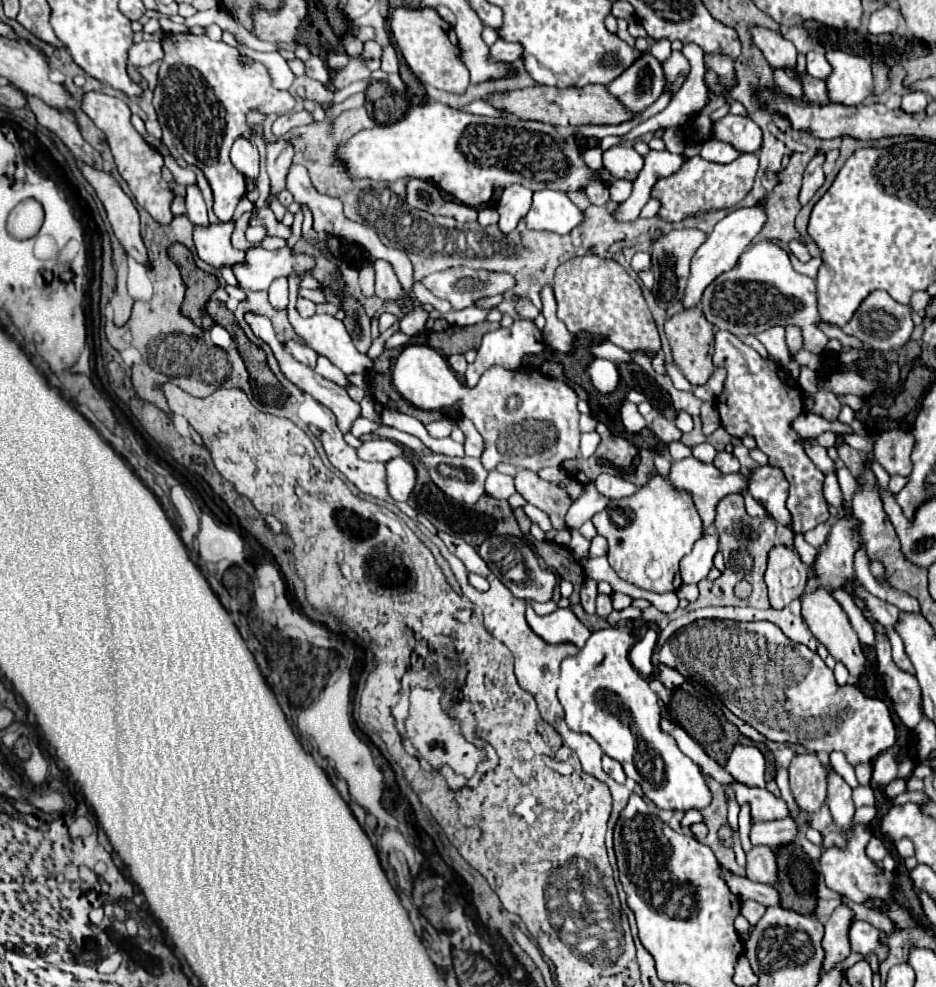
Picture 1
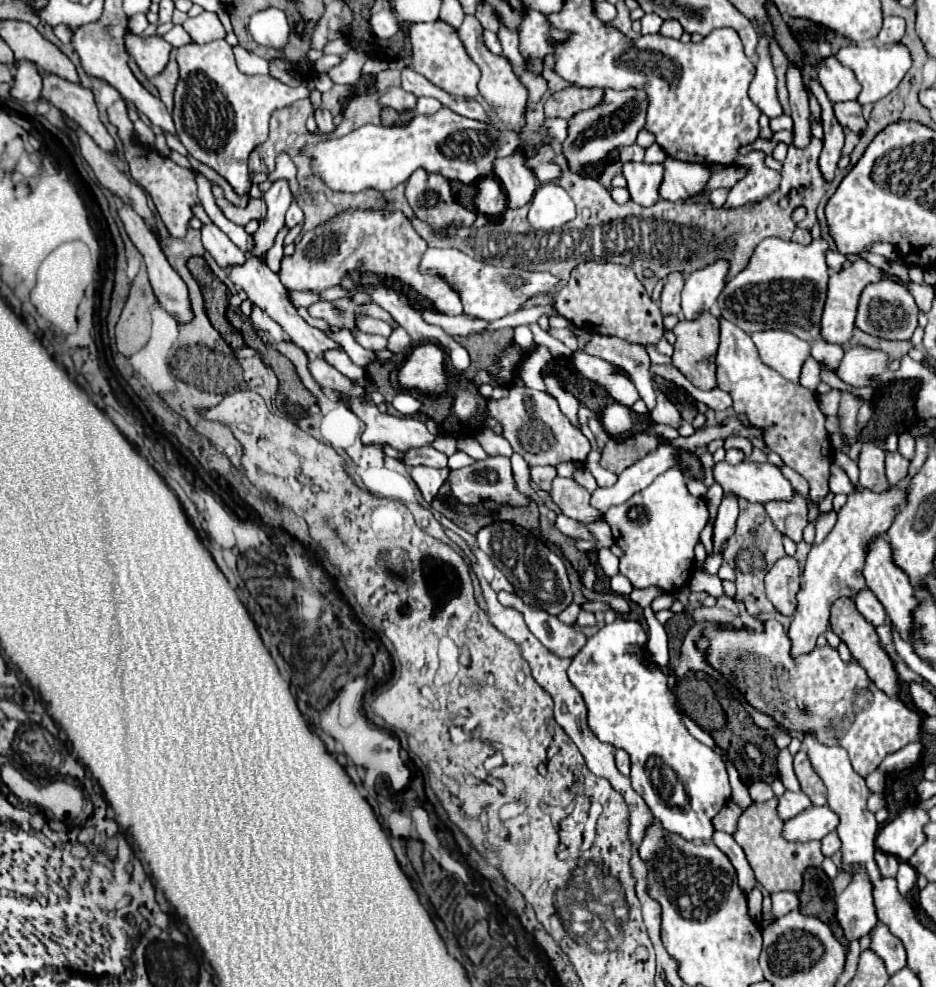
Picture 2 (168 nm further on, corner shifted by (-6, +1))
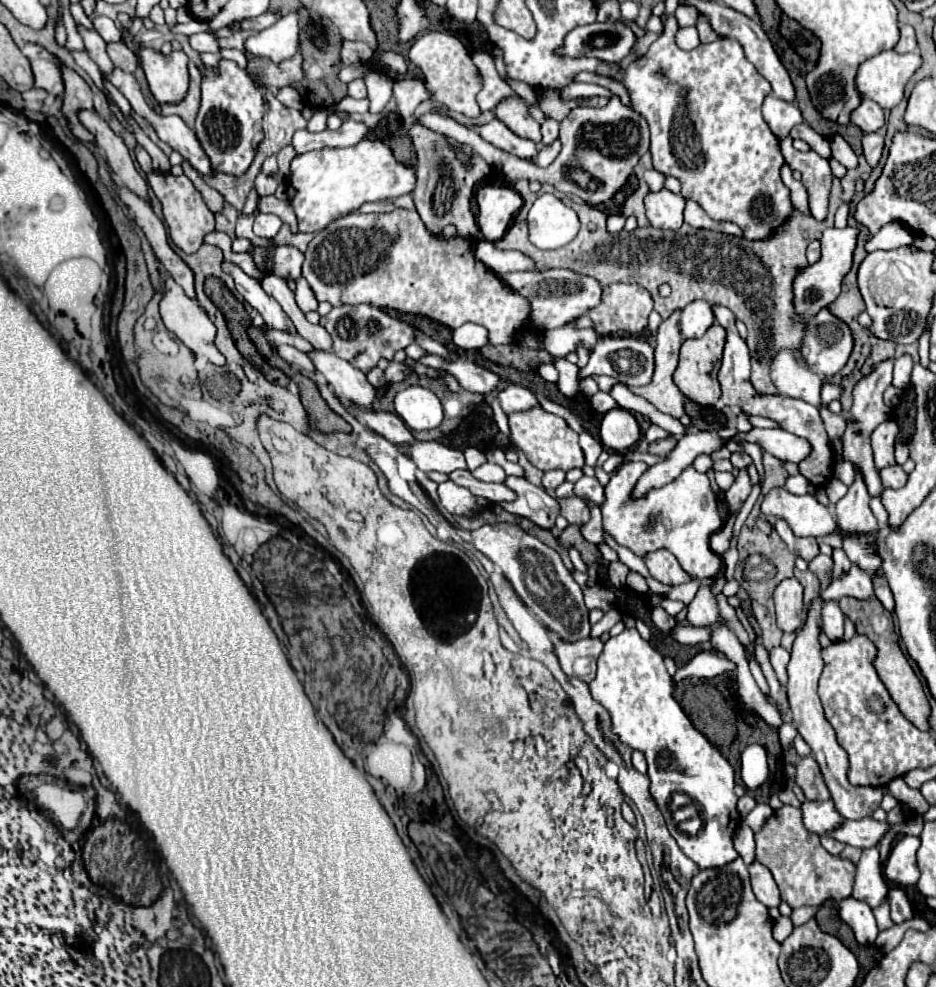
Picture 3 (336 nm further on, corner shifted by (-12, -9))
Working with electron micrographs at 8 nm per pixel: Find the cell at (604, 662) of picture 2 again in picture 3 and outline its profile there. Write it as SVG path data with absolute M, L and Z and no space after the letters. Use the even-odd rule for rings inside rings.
M636 628L624 630L620 636L614 636L604 644L604 650L598 658L598 674L590 682L590 692L610 712L614 732L620 736L620 740L624 744L628 744L630 748L644 752L644 756L648 760L650 792L652 792L660 812L664 814L668 830L674 836L674 840L678 842L680 850L690 860L694 860L700 870L720 868L720 866L726 866L732 860L736 860L738 852L734 850L732 838L734 838L734 832L740 824L740 814L736 810L738 796L734 794L734 770L728 764L728 760L692 726L692 722L688 720L688 716L684 714L680 704L674 700L670 674L668 674L668 670L662 662L660 652L650 642L642 640ZM678 792L690 796L692 802L698 802L700 808L702 808L702 828L696 836L690 836L690 834L678 830L678 826L672 818L672 812L670 812L668 806L670 806L672 796L678 794Z

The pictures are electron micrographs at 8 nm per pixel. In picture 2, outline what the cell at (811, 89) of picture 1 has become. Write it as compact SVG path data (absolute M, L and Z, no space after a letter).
M856 100L852 102L834 102L834 116L842 126L848 126L854 132L862 132L866 120L862 116L862 108Z

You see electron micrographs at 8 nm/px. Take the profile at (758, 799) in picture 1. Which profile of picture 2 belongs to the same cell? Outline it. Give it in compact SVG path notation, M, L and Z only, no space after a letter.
M784 792L784 796L778 798L776 810L782 820L790 820L802 810L806 810L808 806L812 806L812 802L804 792Z

